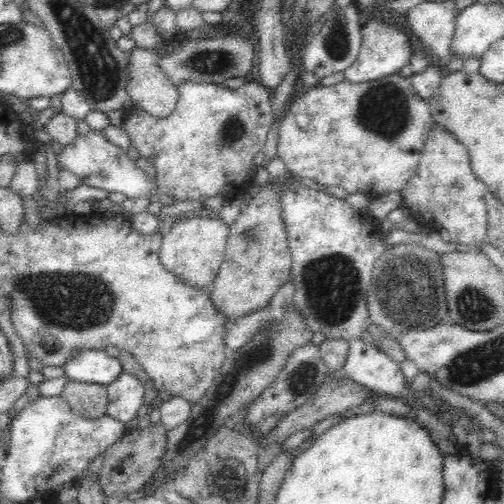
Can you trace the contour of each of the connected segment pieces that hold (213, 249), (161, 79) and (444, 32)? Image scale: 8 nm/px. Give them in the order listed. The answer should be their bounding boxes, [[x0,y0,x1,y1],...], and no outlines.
[[160,213,229,287],[126,47,178,118],[408,2,458,70]]

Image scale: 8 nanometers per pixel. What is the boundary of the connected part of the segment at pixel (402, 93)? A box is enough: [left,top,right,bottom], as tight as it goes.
[277,73,433,201]

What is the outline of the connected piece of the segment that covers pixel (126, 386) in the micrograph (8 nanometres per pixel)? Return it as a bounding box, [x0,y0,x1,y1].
[106,374,148,422]

